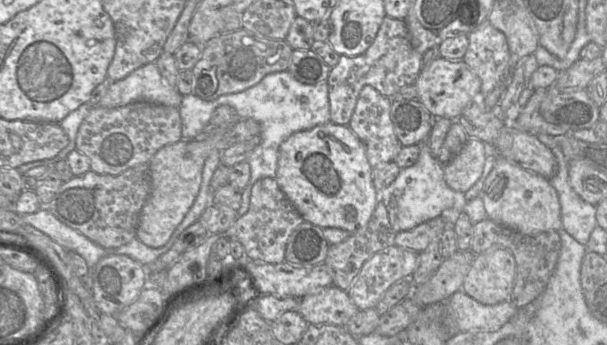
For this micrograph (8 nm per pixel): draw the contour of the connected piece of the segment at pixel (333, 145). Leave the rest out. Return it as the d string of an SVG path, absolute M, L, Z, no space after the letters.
M328 122L296 132L280 145L275 179L304 221L356 233L368 224L379 201L372 171L364 143L350 127Z

